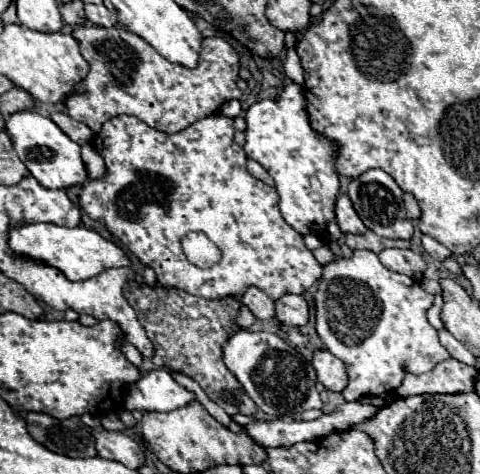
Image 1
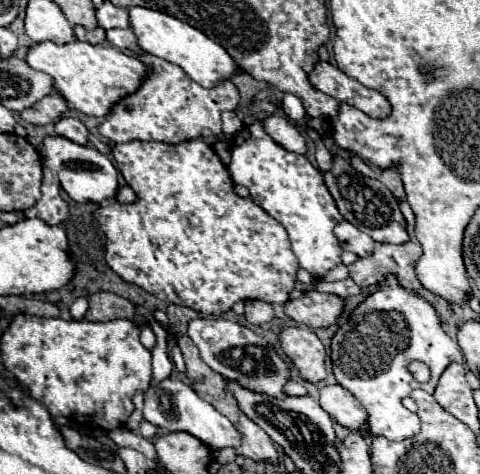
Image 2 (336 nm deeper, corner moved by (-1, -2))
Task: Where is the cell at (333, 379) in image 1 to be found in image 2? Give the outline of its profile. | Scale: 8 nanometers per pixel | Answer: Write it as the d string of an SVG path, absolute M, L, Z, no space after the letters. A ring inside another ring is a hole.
M338 383L320 389L320 405L334 421L352 431L358 431L368 419L368 413L356 401L356 397Z

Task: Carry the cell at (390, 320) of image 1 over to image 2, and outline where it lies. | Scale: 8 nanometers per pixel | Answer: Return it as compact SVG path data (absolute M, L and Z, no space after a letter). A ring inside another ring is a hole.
M386 275L384 281L380 281L378 289L374 293L370 293L348 317L348 321L344 325L338 327L338 331L332 337L332 363L334 363L334 377L336 381L346 387L348 391L352 391L352 395L362 403L362 407L368 411L368 423L370 423L370 433L372 435L384 435L386 439L392 441L400 441L400 439L408 439L412 435L416 435L420 431L420 419L416 413L408 411L402 405L402 399L408 397L414 389L424 389L428 393L434 391L440 375L444 373L444 369L450 363L464 363L464 355L462 349L456 341L452 341L444 329L442 323L436 315L434 305L424 299L418 293L406 291L396 275ZM410 361L424 361L430 367L430 381L420 385L412 379L412 375L408 373L408 363Z

